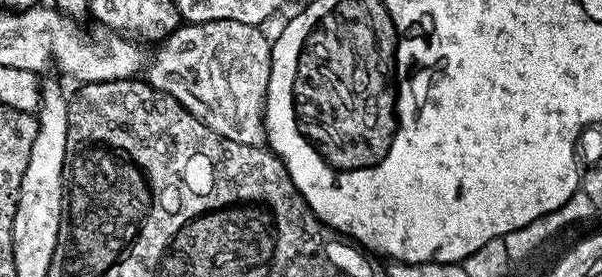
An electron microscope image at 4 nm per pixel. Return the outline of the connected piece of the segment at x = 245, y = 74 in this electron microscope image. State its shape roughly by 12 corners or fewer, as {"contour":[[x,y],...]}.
{"contour":[[179,25],[144,67],[208,129],[266,143],[272,43]]}

